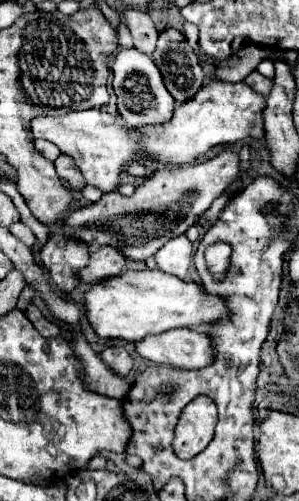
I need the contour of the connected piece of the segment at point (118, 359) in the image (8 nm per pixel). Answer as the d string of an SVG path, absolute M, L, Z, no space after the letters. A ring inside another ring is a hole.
M107 346L103 350L101 358L119 376L127 376L129 370L131 370L131 366L133 366L133 358L131 358L131 354L123 346Z

